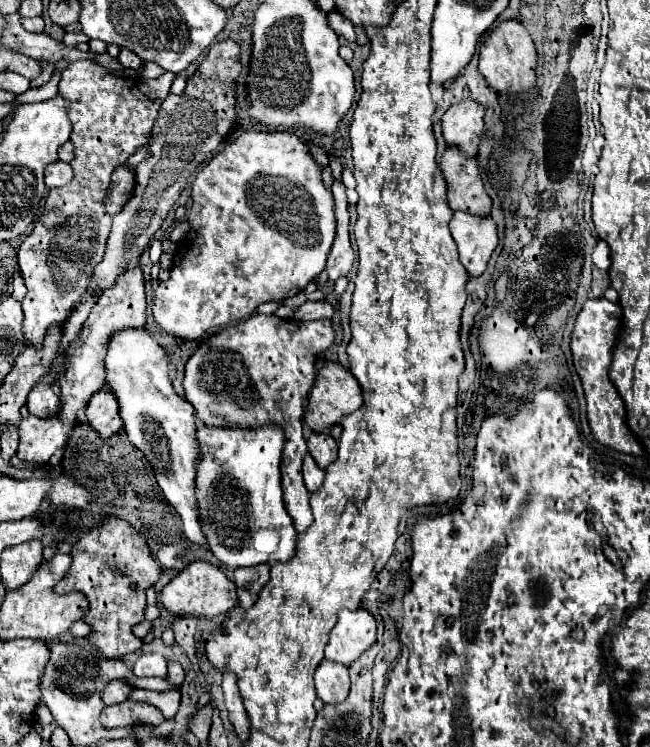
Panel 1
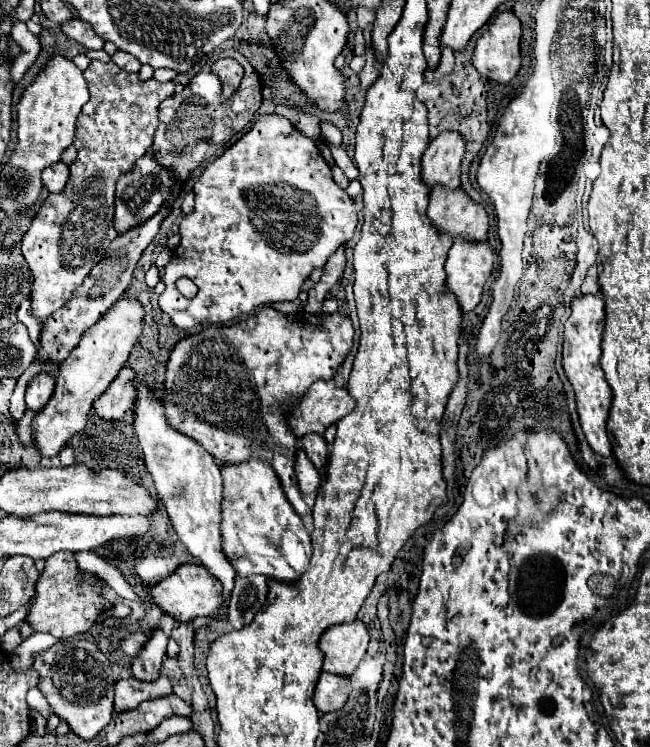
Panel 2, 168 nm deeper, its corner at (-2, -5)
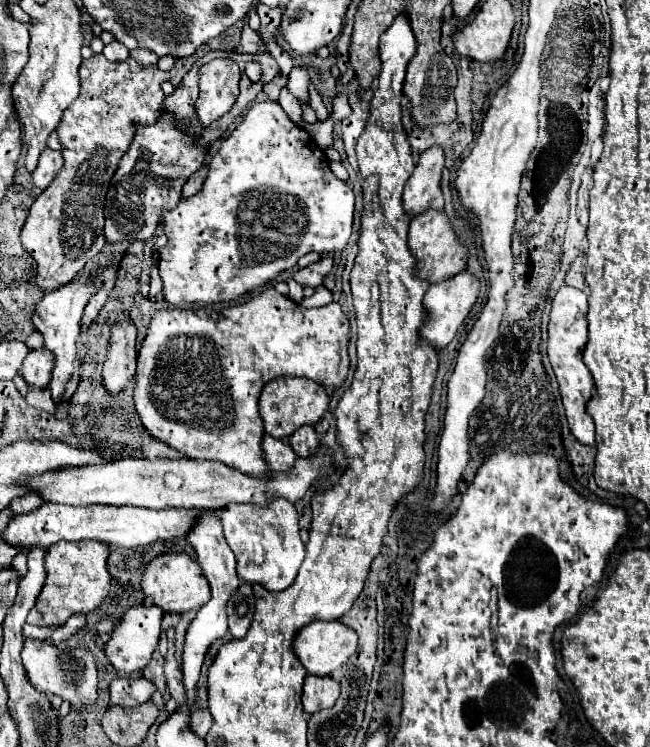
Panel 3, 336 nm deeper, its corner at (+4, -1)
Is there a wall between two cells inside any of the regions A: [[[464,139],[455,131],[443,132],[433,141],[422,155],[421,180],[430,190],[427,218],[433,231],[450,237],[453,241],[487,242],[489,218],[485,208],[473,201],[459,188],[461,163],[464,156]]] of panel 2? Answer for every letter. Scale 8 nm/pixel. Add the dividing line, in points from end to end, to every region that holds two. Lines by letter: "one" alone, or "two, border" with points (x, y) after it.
A: two, border (458, 188), (451, 190), (438, 185), (430, 190)

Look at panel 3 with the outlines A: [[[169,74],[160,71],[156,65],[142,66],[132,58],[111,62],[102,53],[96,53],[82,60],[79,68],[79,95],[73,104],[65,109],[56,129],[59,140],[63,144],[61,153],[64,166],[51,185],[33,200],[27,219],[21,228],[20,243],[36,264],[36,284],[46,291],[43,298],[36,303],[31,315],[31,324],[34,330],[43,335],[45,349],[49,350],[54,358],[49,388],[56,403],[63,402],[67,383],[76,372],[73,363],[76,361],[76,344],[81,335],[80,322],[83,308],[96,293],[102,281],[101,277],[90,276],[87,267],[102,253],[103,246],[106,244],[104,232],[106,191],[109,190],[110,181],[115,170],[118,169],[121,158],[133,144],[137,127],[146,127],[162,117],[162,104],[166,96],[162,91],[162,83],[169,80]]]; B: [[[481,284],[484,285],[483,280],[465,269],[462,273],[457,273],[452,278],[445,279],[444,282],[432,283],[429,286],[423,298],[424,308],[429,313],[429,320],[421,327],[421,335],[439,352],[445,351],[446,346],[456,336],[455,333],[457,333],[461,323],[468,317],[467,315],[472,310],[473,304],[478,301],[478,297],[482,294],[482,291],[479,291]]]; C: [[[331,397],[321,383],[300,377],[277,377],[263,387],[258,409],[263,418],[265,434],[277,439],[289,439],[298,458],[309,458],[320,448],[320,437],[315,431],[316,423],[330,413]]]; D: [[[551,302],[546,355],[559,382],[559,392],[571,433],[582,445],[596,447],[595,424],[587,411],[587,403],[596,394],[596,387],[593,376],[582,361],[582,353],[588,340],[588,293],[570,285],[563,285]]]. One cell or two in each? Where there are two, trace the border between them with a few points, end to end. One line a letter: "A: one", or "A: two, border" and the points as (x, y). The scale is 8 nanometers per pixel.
A: two, border (86, 269), (84, 268), (64, 285), (46, 292)
B: one
C: two, border (312, 426), (310, 424), (299, 426), (289, 438)
D: one

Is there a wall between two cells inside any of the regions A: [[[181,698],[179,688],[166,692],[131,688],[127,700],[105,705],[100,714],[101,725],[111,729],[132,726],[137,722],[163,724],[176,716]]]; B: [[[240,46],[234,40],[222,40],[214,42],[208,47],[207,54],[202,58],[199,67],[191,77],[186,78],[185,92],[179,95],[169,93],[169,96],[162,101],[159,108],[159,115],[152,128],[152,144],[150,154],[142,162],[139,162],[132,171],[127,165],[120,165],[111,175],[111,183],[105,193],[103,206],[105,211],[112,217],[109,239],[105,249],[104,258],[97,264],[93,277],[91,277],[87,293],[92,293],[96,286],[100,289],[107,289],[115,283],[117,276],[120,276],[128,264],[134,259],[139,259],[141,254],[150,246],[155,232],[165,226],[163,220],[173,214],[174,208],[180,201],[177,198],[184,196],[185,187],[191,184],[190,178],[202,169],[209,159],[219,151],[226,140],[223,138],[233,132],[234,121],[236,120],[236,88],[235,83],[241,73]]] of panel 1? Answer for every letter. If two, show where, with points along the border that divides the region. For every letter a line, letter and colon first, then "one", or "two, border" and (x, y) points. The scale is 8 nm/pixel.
A: two, border (128, 699), (151, 703), (166, 719)
B: two, border (134, 171), (133, 187), (129, 198), (112, 217)

